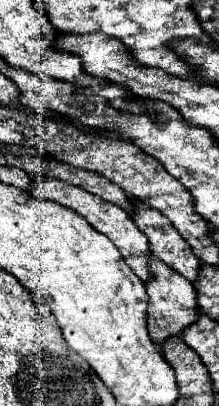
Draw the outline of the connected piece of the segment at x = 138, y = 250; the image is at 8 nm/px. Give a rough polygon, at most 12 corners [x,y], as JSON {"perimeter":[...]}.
{"perimeter":[[43,175],[31,195],[61,203],[107,235],[143,281],[147,239],[131,215],[71,183]]}

